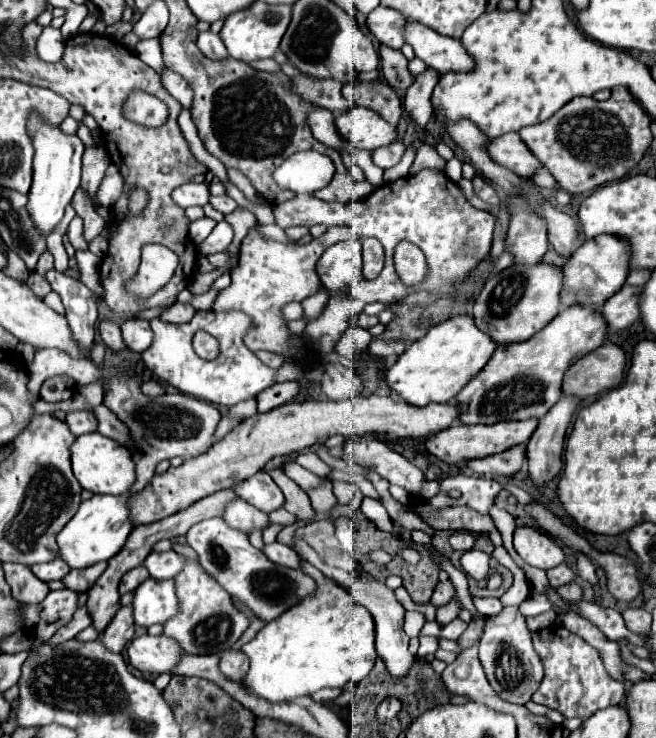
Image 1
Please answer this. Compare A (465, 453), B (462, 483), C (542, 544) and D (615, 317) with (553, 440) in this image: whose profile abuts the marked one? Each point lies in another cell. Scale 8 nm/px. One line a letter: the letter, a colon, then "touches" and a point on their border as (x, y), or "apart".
A: touches (533, 432)
B: apart
C: apart
D: apart

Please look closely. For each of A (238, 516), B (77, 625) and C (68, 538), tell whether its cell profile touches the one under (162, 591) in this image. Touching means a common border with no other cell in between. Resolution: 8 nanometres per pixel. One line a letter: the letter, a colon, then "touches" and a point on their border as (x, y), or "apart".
A: apart
B: apart
C: apart

